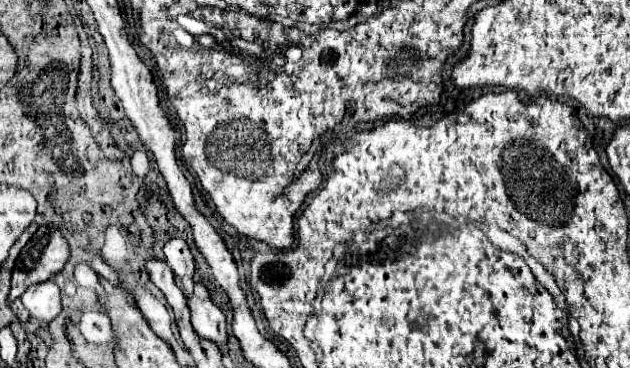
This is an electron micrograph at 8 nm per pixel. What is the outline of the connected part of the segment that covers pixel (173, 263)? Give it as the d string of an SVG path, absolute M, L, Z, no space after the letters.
M171 239L163 247L165 251L165 263L171 267L171 271L177 277L193 277L195 273L195 259L191 255L191 249L187 241L183 239Z

